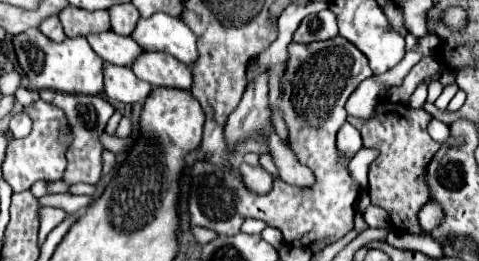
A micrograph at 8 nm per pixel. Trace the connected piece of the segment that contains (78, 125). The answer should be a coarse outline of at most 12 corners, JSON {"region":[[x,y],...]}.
{"region":[[40,91],[74,135],[64,181],[98,183],[100,135],[114,107],[100,95]]}

